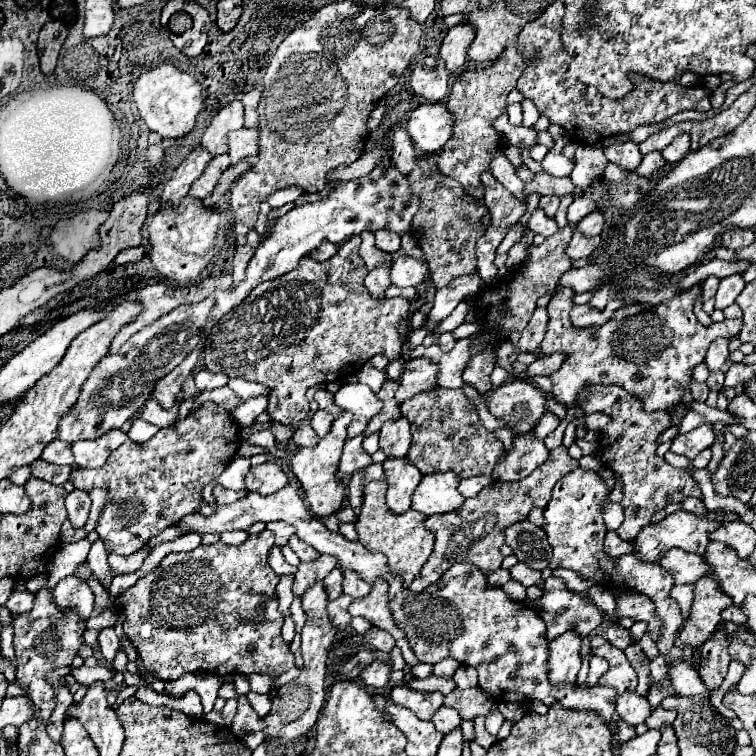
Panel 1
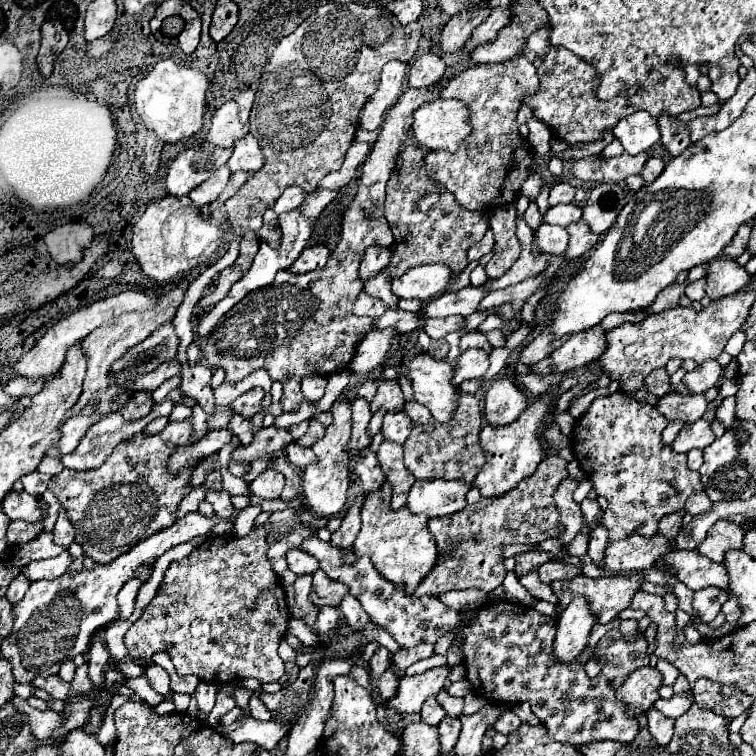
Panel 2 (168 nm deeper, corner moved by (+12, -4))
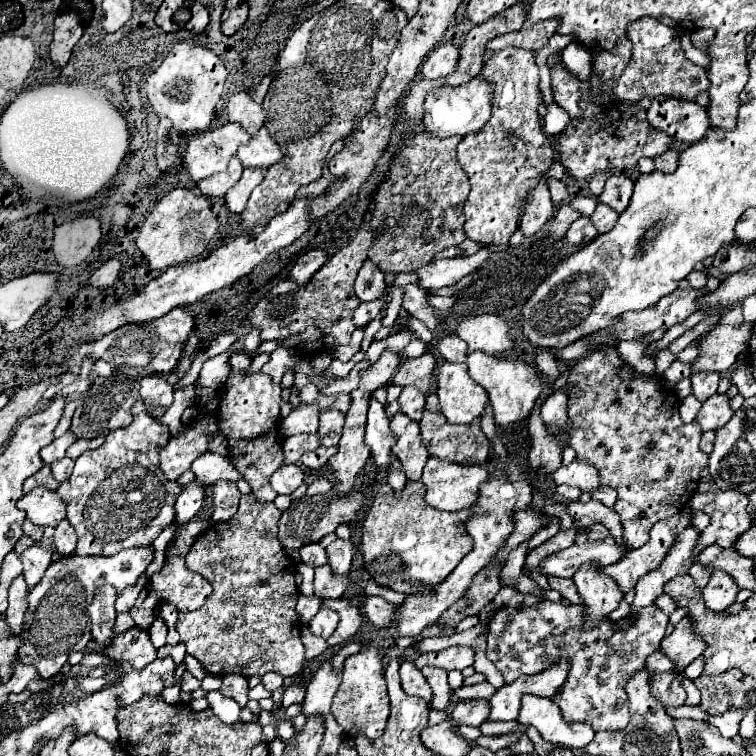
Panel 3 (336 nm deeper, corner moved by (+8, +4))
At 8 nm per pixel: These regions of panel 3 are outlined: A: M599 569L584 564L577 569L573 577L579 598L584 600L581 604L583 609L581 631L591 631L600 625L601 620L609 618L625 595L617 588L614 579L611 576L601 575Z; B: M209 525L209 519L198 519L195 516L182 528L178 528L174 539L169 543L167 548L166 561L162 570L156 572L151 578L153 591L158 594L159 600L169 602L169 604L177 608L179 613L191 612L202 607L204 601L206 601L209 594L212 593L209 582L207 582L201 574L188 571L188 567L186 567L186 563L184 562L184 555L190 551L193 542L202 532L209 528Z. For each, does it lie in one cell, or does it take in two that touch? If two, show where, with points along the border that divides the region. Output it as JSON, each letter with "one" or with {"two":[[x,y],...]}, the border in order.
{"A":"one","B":"one"}

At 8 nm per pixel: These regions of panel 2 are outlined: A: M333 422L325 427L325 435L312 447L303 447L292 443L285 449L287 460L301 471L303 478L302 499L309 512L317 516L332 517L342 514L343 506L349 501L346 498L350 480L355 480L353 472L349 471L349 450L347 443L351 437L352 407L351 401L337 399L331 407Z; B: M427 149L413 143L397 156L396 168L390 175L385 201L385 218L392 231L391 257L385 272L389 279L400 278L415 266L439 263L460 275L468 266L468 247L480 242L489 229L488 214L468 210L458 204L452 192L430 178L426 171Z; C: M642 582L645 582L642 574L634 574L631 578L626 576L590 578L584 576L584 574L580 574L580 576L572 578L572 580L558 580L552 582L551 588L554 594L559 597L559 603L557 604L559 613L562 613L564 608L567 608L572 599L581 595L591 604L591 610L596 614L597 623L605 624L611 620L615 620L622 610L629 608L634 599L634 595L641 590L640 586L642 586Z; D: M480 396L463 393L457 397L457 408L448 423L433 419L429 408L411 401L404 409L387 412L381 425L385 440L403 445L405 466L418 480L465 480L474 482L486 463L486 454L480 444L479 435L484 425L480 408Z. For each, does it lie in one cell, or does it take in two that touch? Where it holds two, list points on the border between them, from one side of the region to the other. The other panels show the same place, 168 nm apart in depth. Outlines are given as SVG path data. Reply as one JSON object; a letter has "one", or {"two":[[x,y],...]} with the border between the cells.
{"A":{"two":[[311,447],[310,449],[315,454],[316,461],[301,471]]},"B":"one","C":"one","D":{"two":[[402,409],[409,416],[412,425],[403,445]]}}

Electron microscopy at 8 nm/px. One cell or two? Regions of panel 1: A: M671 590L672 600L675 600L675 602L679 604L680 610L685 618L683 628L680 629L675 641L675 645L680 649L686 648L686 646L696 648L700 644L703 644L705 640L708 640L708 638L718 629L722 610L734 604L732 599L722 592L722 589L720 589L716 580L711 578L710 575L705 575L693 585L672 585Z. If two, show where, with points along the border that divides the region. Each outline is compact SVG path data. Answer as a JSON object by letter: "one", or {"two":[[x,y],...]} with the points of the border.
{"A":{"two":[[693,585],[691,602],[687,619]]}}

